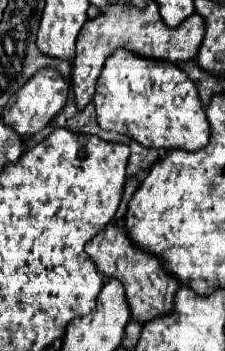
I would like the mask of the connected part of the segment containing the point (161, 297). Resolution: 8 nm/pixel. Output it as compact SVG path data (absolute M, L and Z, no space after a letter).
M117 224L105 226L105 230L99 232L85 246L85 252L89 254L95 268L103 276L117 278L123 284L127 302L131 308L131 318L135 322L147 324L149 320L155 320L159 316L167 316L169 312L173 312L173 300L175 300L179 282L173 276L169 276L165 270L161 270L161 262L155 256L141 252L137 246L133 246L133 242L129 242L129 238L121 226L117 226Z

